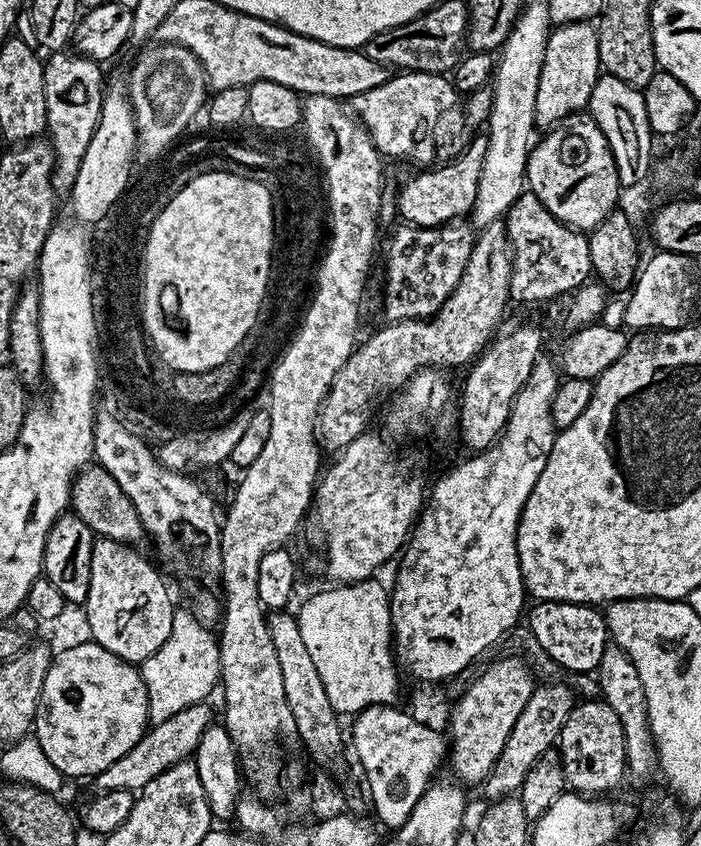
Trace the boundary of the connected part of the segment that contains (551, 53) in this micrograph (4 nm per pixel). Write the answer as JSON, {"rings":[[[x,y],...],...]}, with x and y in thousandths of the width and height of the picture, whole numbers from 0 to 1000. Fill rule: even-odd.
{"rings":[[[839,26],[789,32],[773,76],[773,92],[767,92],[765,145],[772,152],[786,152],[837,129],[850,96],[859,89],[854,45],[854,37]]]}

